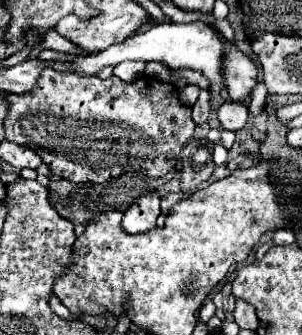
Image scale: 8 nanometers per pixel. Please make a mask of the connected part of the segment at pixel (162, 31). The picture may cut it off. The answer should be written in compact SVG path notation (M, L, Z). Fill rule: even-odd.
M191 22L191 24L153 24L145 32L137 32L125 42L119 42L115 46L109 46L101 52L91 54L79 54L77 60L63 62L67 68L71 68L79 76L95 76L105 66L117 66L125 60L141 60L141 62L161 62L169 68L191 68L201 72L211 82L211 96L221 96L221 90L225 88L223 82L223 62L225 62L225 42L217 34L215 28L207 26L205 22Z

